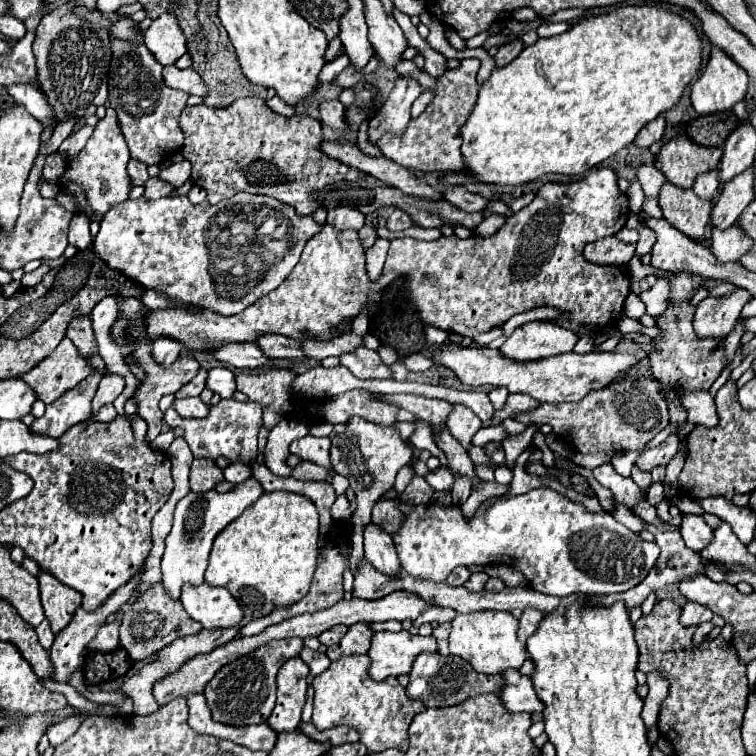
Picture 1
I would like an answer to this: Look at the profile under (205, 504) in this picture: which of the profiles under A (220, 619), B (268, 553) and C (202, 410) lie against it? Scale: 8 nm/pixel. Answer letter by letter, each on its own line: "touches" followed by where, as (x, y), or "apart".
A: touches (191, 585)
B: touches (223, 530)
C: apart

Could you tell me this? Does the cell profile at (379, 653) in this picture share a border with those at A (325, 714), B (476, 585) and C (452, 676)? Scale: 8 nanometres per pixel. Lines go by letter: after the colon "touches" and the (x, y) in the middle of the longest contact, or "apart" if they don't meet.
A: touches (370, 677)
B: apart
C: touches (418, 655)

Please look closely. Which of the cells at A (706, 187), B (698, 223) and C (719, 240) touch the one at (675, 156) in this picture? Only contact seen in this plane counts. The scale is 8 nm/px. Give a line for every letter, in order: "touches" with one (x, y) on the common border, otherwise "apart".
A: touches (703, 173)
B: touches (678, 185)
C: apart

